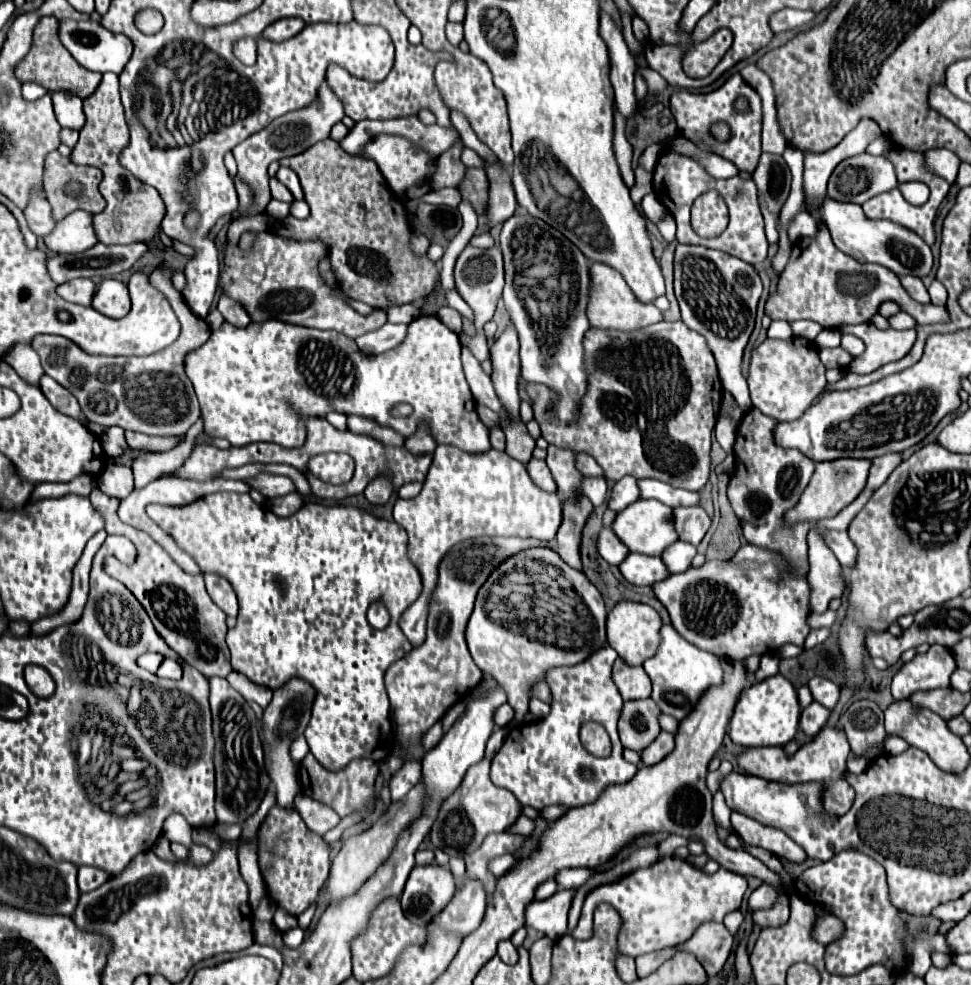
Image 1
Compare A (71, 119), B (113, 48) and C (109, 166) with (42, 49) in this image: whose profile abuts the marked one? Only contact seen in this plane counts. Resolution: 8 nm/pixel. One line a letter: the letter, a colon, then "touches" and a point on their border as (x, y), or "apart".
A: touches (67, 91)
B: touches (72, 55)
C: touches (95, 89)

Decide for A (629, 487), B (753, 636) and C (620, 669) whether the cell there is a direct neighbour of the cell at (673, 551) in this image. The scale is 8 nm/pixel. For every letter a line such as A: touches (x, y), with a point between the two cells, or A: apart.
A: apart
B: touches (681, 571)
C: apart

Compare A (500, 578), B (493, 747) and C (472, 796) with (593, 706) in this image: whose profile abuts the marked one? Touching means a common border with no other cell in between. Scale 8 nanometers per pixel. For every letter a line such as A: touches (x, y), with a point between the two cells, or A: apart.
A: touches (575, 663)
B: touches (500, 746)
C: touches (502, 787)

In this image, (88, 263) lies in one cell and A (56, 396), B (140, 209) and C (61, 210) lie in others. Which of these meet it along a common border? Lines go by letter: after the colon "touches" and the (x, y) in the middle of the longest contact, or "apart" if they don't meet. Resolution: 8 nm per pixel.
A: apart
B: touches (120, 244)
C: apart

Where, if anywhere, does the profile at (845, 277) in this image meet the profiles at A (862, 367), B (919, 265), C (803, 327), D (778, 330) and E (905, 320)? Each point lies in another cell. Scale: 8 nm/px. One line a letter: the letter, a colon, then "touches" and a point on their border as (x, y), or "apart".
A: touches (854, 324)
B: touches (851, 255)
C: touches (810, 320)
D: touches (781, 319)
E: touches (909, 315)

